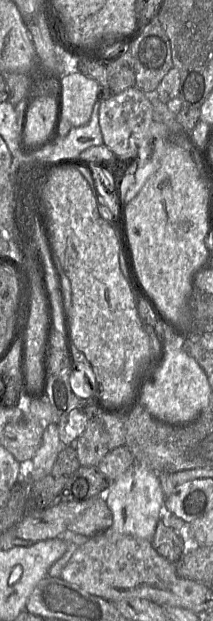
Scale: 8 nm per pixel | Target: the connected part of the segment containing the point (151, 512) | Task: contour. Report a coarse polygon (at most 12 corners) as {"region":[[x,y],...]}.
{"region":[[135,466],[111,481],[105,501],[116,531],[151,542],[165,494]]}

